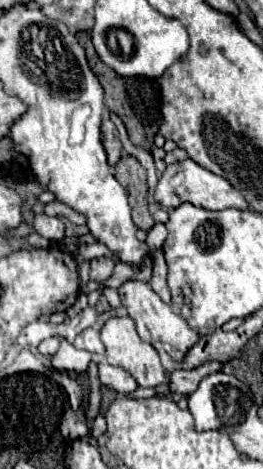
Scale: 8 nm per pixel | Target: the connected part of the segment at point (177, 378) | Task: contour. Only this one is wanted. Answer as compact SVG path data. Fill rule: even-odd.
M200 365L200 369L192 369L192 371L184 371L184 369L174 369L170 379L168 379L168 385L170 385L170 391L172 393L180 393L180 395L190 395L198 389L200 381L206 377L206 375L212 375L212 373L218 373L222 369L222 365Z

